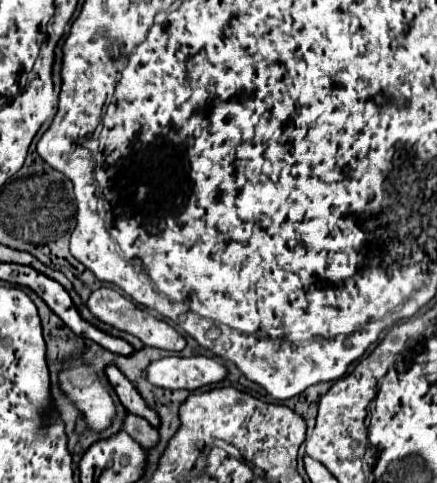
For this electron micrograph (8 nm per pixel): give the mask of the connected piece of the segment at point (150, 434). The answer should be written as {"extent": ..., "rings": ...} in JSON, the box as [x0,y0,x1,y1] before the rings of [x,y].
{"extent":[122,414,158,448],"rings":[[[126,414],[124,422],[122,422],[122,430],[128,432],[144,448],[150,448],[158,442],[158,430],[154,426],[150,426],[144,418]]]}

